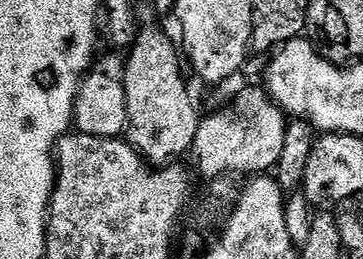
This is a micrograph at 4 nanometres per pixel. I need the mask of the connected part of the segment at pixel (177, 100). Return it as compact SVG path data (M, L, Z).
M141 27L136 43L127 53L128 65L122 71L128 106L126 139L153 166L167 166L179 161L179 156L187 157L202 119L180 73L179 55L177 41L175 44L162 29Z

